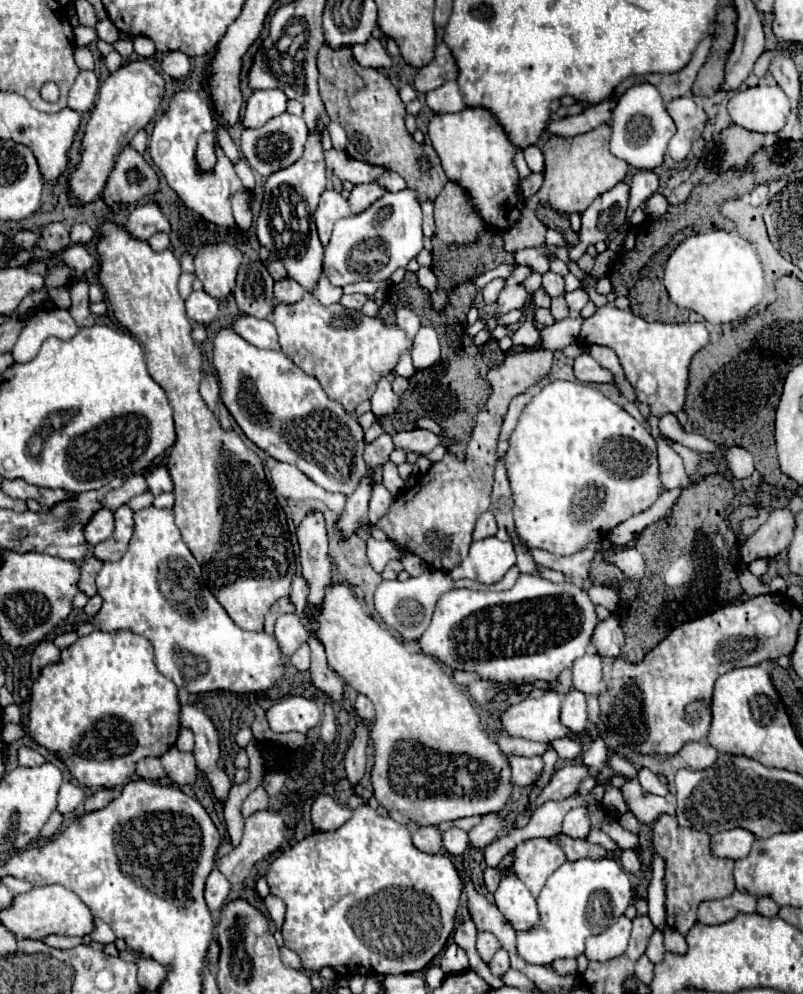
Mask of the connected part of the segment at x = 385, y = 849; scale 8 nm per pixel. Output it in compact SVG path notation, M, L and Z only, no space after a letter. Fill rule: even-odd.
M368 804L358 806L352 812L352 818L342 824L338 830L332 832L314 832L310 836L306 836L304 840L296 842L288 852L282 852L268 868L268 886L270 892L278 898L284 900L286 904L286 920L280 928L282 938L284 938L284 946L294 950L300 960L302 960L302 968L308 972L320 972L324 966L330 966L338 976L350 978L356 974L368 976L368 974L410 974L410 972L420 972L424 970L434 956L440 954L440 950L446 946L452 930L454 930L454 916L456 916L456 908L460 904L460 894L464 890L464 882L462 882L462 874L458 872L458 868L454 866L454 862L450 860L450 854L446 852L438 852L438 854L424 854L420 852L412 840L410 840L410 832L404 824L392 820L392 818L384 818L380 814L376 814Z

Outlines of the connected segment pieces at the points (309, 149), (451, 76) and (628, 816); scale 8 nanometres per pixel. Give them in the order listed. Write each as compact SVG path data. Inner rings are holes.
M320 132L310 134L302 158L274 172L264 184L264 202L258 216L256 236L264 248L268 248L274 258L280 256L284 262L288 276L296 280L300 286L312 292L322 276L322 258L324 248L320 244L316 226L314 226L314 212L318 208L320 194L326 190L326 168L324 168L324 154L322 154L322 136Z
M438 44L434 58L430 64L422 66L414 78L414 86L418 92L430 92L442 86L446 80L456 80L458 68L446 44Z
M628 811L626 814L622 814L622 816L620 816L620 824L629 832L639 835L641 823L636 820L636 816L634 816L632 812Z

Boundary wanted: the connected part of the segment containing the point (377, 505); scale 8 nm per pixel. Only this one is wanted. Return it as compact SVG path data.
M378 466L378 470L376 470L376 480L378 480L378 486L374 488L372 498L370 498L370 506L368 506L368 520L372 524L376 524L390 510L390 506L394 502L394 496L380 482L382 480L382 466Z

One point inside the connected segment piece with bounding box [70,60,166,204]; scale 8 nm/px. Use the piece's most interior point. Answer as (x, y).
(129, 98)

